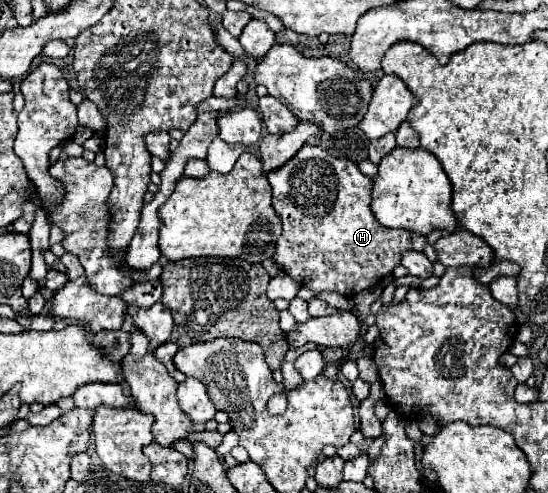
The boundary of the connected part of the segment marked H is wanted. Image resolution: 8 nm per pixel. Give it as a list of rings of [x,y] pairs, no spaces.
[[[304,145],[282,169],[270,171],[268,181],[272,185],[272,205],[282,221],[282,235],[276,243],[274,261],[290,275],[298,285],[312,289],[316,295],[322,291],[336,291],[340,295],[352,297],[368,287],[374,287],[382,277],[390,275],[394,267],[400,265],[404,251],[412,249],[412,233],[406,229],[390,229],[376,221],[370,211],[372,179],[360,173],[358,165],[350,159],[332,157],[322,147]]]

